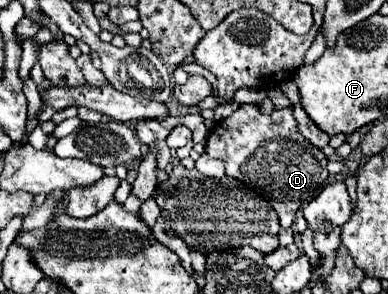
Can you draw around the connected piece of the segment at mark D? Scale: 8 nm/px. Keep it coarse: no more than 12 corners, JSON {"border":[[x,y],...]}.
{"border":[[245,103],[205,151],[269,199],[283,229],[319,195],[327,157],[293,107]]}

